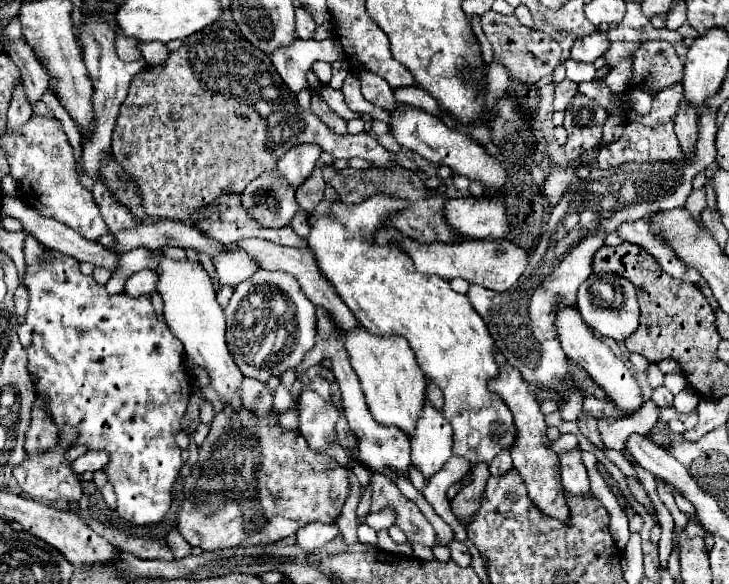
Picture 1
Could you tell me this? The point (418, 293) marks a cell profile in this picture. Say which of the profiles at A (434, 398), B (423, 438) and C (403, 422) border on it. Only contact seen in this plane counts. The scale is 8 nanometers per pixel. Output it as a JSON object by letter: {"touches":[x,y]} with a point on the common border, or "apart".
{"A":{"touches":[439,389]},"B":{"touches":[451,429]},"C":{"touches":[405,339]}}

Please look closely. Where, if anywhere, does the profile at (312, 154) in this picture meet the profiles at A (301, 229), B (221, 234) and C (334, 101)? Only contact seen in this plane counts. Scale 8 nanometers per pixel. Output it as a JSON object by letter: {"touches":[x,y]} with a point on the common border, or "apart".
{"A":{"touches":[293,217]},"B":{"touches":[255,217]},"C":"apart"}

